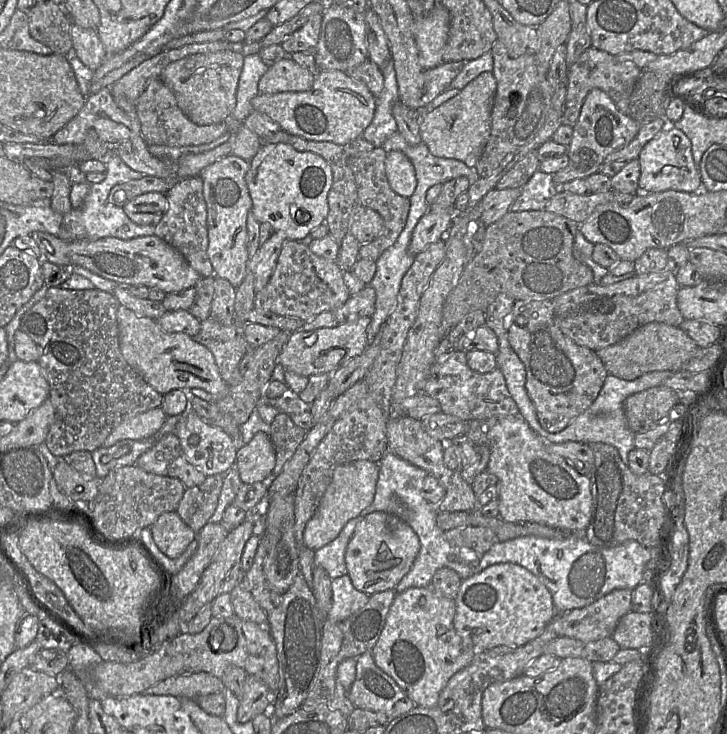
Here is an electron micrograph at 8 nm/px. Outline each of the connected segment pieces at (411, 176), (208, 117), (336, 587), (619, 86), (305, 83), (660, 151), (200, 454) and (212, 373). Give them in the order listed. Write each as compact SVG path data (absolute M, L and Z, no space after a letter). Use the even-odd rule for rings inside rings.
M391 151L386 156L385 169L392 190L410 198L416 189L417 179L409 158L400 151Z
M231 50L194 54L167 65L160 79L173 93L184 115L198 126L219 124L231 118L244 57Z
M348 575L332 579L332 605L327 618L332 622L341 621L362 608L370 596L357 590Z
M590 47L568 68L568 84L562 123L574 127L581 113L583 103L592 89L604 91L617 108L628 115L630 96L643 70L630 62L620 63L612 55Z
M286 56L269 67L258 83L259 94L306 92L312 88L316 71L308 70Z
M678 128L662 130L657 134L643 147L639 154L638 161L641 172L638 191L653 193L674 190L697 193L702 190L701 175L693 158L691 141L687 135Z
M194 410L181 415L176 426L188 461L206 476L225 474L236 461L239 445L223 429L210 425Z
M121 304L116 318L123 358L158 393L165 395L173 389L200 388L212 394L215 400L228 394L230 386L223 380L214 355L193 337L181 332L164 332L156 320L138 316Z

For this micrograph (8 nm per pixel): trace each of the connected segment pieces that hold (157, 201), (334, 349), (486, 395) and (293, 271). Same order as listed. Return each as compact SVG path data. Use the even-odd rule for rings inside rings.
M148 192L128 201L122 208L134 223L156 226L167 211L167 199L163 193Z
M364 316L331 328L316 330L299 329L290 334L280 357L279 364L285 369L301 376L317 374L331 375L352 358L362 354L369 346L368 328L371 317Z
M464 351L449 352L444 360L435 362L422 393L440 403L441 413L465 421L484 420L495 416L520 416L501 370L495 368L489 373L478 373L472 370L467 364Z
M286 240L269 282L255 294L254 308L282 316L298 317L304 321L325 311L333 312L351 297L343 274L344 271L336 261L315 255L303 242Z

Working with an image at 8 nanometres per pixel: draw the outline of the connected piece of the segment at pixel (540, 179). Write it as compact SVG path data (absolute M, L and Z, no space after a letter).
M537 170L522 187L522 193L511 206L511 211L542 211L549 200L559 192L551 174Z

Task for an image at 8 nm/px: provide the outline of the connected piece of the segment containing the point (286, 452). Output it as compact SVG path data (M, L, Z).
M280 412L270 424L270 437L276 451L273 477L282 472L285 464L293 457L307 431L297 426L290 415Z

